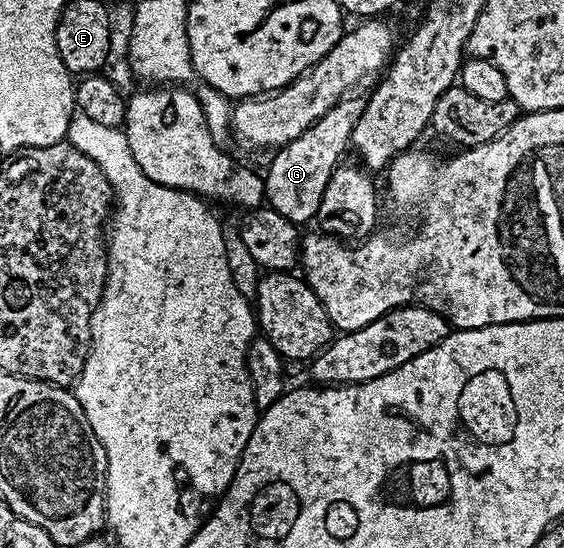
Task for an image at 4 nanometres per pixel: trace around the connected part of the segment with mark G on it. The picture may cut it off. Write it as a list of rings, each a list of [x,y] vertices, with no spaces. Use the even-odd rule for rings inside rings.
[[[348,96],[338,102],[321,120],[317,120],[297,140],[278,147],[274,151],[275,159],[265,173],[265,202],[285,220],[296,224],[304,224],[316,217],[319,205],[325,196],[325,188],[333,176],[336,166],[340,165],[342,156],[349,150],[351,133],[361,116],[365,102],[361,97]]]

